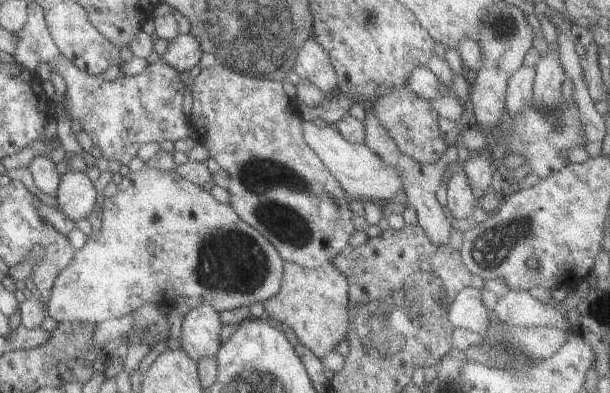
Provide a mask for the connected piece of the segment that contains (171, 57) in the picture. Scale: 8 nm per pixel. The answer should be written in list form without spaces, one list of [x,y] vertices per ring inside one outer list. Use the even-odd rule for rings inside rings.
[[[190,33],[179,34],[170,41],[162,56],[162,62],[166,62],[179,73],[186,72],[198,65],[202,53],[203,50],[197,38]]]

